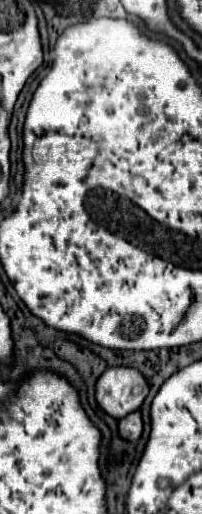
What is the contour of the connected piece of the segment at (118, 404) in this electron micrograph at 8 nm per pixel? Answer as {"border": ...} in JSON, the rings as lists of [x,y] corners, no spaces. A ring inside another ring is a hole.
{"border":[[[107,368],[95,384],[99,408],[115,420],[139,410],[147,394],[147,380],[133,368]]]}

